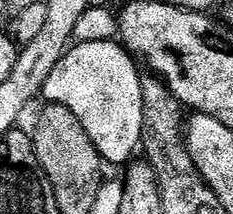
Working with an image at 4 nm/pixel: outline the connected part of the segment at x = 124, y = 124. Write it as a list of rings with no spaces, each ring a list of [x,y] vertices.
[[[114,40],[78,42],[66,52],[64,59],[45,80],[41,92],[46,104],[63,105],[80,119],[106,164],[128,164],[144,138],[142,74],[135,64],[132,54]]]

